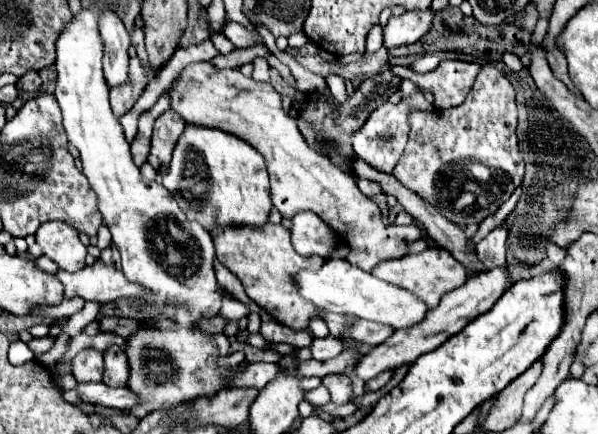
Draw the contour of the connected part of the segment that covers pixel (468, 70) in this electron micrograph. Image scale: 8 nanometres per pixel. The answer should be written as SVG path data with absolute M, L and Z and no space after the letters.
M440 61L440 65L434 71L422 75L412 71L410 81L414 81L418 87L434 95L434 107L450 109L466 99L478 71L480 71L478 63Z

